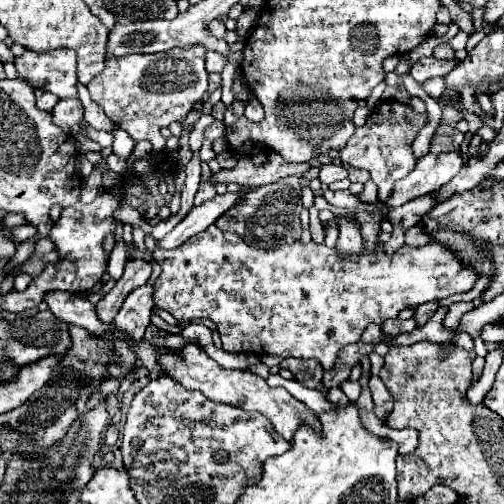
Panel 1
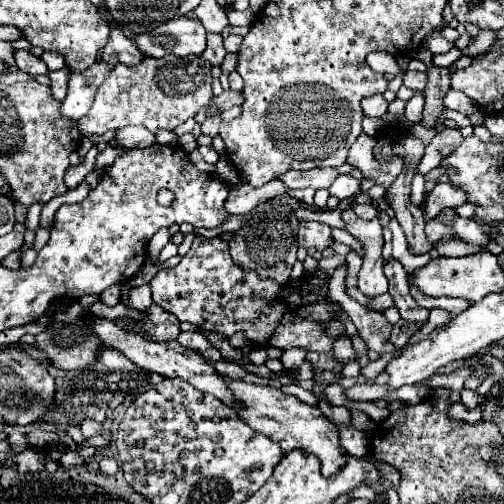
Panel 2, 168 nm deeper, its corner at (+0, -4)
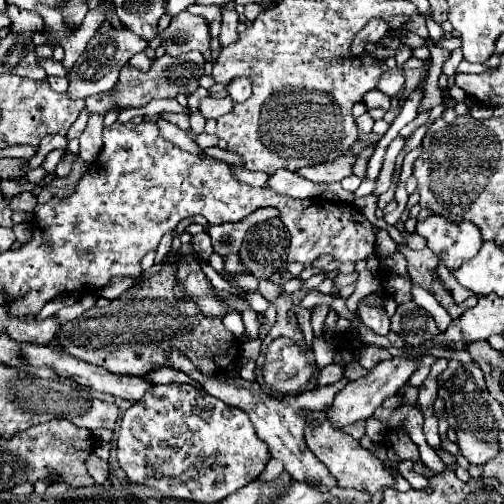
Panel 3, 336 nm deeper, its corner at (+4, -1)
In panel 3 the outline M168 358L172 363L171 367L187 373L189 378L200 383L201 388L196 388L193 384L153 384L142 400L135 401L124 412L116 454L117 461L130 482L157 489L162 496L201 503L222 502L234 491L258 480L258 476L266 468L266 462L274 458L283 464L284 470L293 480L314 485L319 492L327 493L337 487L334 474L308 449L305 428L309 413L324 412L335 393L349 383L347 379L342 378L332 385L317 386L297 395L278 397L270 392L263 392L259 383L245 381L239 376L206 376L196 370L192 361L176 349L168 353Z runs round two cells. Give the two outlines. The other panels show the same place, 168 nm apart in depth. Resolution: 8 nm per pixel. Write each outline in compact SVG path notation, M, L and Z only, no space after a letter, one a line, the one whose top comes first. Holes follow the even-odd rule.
M176 349L168 353L168 358L172 363L171 367L187 373L189 378L198 381L201 389L206 393L217 397L230 407L241 409L244 413L247 413L256 435L267 445L271 458L279 460L293 480L314 485L322 493L327 493L328 490L337 487L337 478L334 477L334 474L330 473L326 465L308 449L305 440L305 428L309 413L324 412L334 399L335 393L349 383L347 379L342 378L332 385L317 386L311 391L303 391L297 395L278 397L270 392L263 392L259 383L245 381L239 376L236 378L228 378L225 375L206 376L201 371L196 370L192 361Z
M153 384L142 400L135 401L123 415L117 438L117 461L130 482L157 489L162 496L201 503L222 502L234 491L258 480L271 459L247 413L193 384Z

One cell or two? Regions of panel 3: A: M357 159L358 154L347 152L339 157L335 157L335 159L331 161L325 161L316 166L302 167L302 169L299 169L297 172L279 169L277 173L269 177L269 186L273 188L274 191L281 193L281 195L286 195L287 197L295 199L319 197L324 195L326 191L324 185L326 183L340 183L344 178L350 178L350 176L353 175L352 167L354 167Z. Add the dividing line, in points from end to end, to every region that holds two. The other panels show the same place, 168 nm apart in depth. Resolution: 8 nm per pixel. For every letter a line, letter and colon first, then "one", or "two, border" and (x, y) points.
A: two, border (297, 172), (300, 176), (310, 180), (325, 183)

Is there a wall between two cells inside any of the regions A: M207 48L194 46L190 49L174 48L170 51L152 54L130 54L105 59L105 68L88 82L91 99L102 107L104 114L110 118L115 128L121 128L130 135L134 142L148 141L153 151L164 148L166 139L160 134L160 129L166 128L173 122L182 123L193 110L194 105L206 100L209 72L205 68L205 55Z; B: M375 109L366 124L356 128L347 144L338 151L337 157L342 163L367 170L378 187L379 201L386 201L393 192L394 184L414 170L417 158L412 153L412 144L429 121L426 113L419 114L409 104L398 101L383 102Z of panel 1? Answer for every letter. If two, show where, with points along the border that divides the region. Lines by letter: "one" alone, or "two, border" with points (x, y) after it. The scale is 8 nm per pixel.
A: one
B: one

